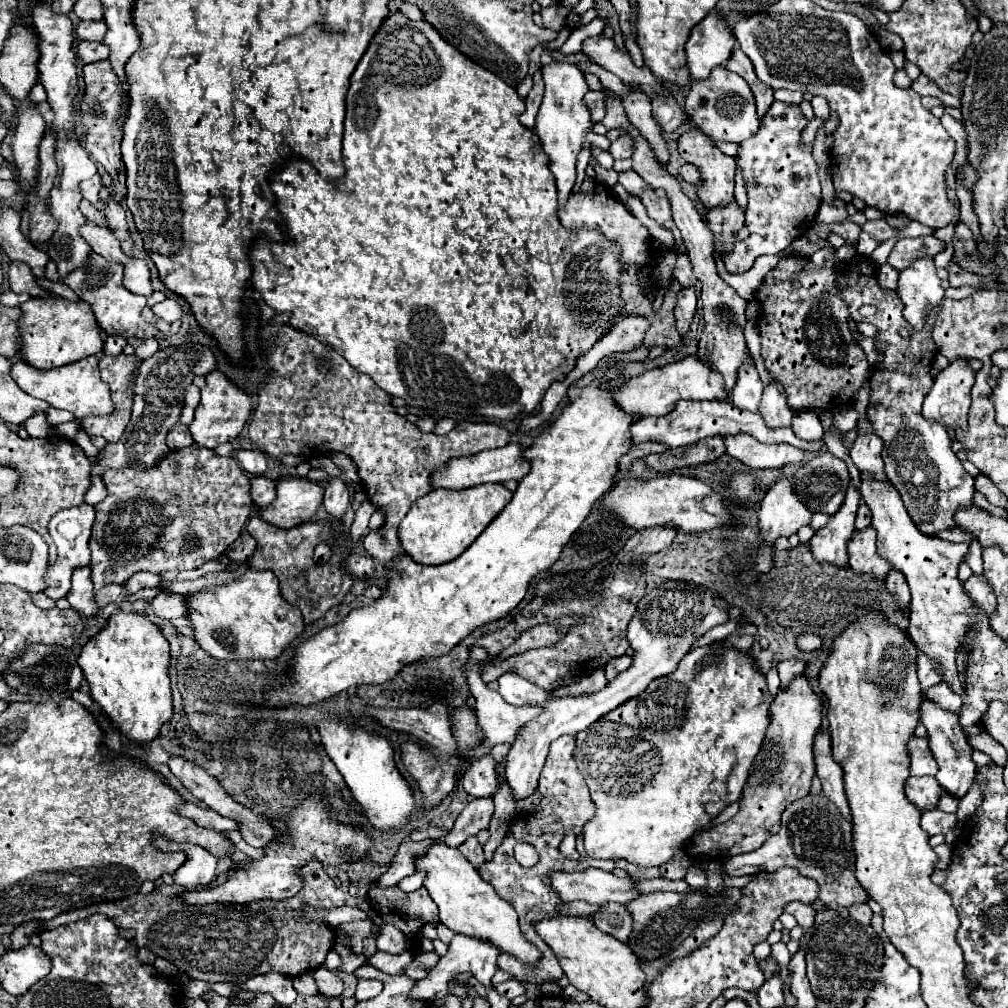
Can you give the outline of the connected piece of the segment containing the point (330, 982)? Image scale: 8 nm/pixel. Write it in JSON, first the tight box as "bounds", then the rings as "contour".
{"bounds":[310,966,344,998],"contour":[[[320,966],[320,968],[312,970],[310,974],[316,980],[316,986],[318,986],[322,996],[332,998],[332,996],[340,996],[342,994],[342,990],[344,990],[342,980],[334,972],[330,972],[326,966]]]}

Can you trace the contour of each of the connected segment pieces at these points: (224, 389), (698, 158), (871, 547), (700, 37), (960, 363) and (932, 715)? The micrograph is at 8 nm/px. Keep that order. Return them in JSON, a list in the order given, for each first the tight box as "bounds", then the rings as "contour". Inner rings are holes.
[{"bounds":[188,370,252,450],"contour":[[[214,370],[206,376],[206,386],[202,388],[200,394],[202,394],[202,398],[196,408],[194,422],[188,428],[190,428],[190,434],[196,444],[214,450],[218,444],[232,442],[240,434],[242,426],[246,424],[246,420],[252,412],[252,398],[220,370]]]},{"bounds":[678,126,736,208],"contour":[[[690,126],[680,138],[678,138],[678,152],[680,156],[690,162],[696,164],[698,170],[702,172],[702,184],[696,186],[696,192],[700,196],[700,200],[704,202],[706,208],[714,208],[714,206],[722,206],[728,204],[734,196],[734,172],[736,172],[736,158],[720,152],[720,148],[714,144],[714,140],[710,136],[706,136],[700,128]]]},{"bounds":[850,526,890,580],"contour":[[[872,526],[854,532],[854,538],[850,540],[850,568],[856,574],[870,574],[876,580],[884,580],[890,572],[890,564],[876,552],[876,532]]]},{"bounds":[686,14,736,80],"contour":[[[710,14],[696,24],[686,42],[686,62],[692,80],[706,80],[712,68],[730,58],[734,44],[736,40],[730,28],[726,28],[718,16]]]},{"bounds":[922,360,974,428],"contour":[[[952,360],[944,370],[938,372],[934,386],[926,394],[922,416],[926,416],[926,420],[938,420],[944,426],[966,428],[972,384],[974,370],[970,360]]]},{"bounds":[920,696,976,798],"contour":[[[924,696],[922,704],[920,704],[920,722],[928,730],[928,744],[930,744],[932,756],[938,762],[938,774],[936,774],[938,784],[946,792],[962,798],[968,792],[968,788],[976,776],[976,764],[972,760],[972,748],[970,748],[970,744],[968,744],[968,740],[966,740],[966,736],[958,724],[958,714],[940,708],[938,704],[934,704],[932,700],[928,700]]]}]

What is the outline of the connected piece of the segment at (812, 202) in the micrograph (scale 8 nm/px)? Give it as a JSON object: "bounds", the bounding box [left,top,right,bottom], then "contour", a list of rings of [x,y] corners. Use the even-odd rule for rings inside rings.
{"bounds":[722,102,820,274],"contour":[[[774,102],[770,112],[760,120],[758,134],[740,144],[740,148],[750,148],[750,180],[746,182],[746,228],[750,236],[746,240],[736,240],[732,252],[722,256],[730,274],[750,270],[754,260],[762,254],[776,254],[788,248],[814,224],[820,204],[820,180],[818,166],[812,158],[812,144],[806,148],[798,144],[804,126],[806,118],[798,104]]]}

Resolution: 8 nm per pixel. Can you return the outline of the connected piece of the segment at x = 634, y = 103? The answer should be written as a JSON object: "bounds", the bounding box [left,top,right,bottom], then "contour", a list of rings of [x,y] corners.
{"bounds":[622,90,668,164],"contour":[[[634,90],[632,96],[622,98],[622,104],[624,104],[624,110],[626,110],[630,122],[642,132],[642,136],[650,142],[650,146],[654,146],[654,154],[666,164],[668,162],[668,148],[662,138],[660,126],[652,118],[648,96],[640,90]]]}

